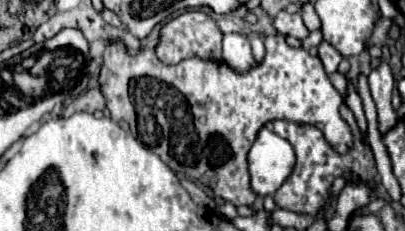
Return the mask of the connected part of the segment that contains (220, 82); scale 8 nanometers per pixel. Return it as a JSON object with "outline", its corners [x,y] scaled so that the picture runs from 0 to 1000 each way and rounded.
{"outline":[[[659,156],[659,234],[644,277],[620,294],[610,320],[570,303],[560,277],[536,277],[526,260],[462,251],[442,277],[402,277],[383,216],[348,216],[323,242],[304,208],[259,208],[259,268],[249,294],[244,364],[274,485],[274,519],[309,519],[323,554],[323,580],[348,606],[373,658],[383,658],[422,736],[447,745],[496,797],[516,805],[531,848],[575,874],[580,892],[620,892],[630,831],[620,823],[610,667],[630,615],[635,571],[669,519],[699,511],[743,537],[783,545],[807,615],[832,658],[857,658],[867,632],[867,571],[852,519],[837,502],[837,459],[847,450],[842,407],[817,364],[812,329],[798,303],[798,277],[783,242],[768,242],[758,216],[723,208],[704,182],[699,156]]]}

